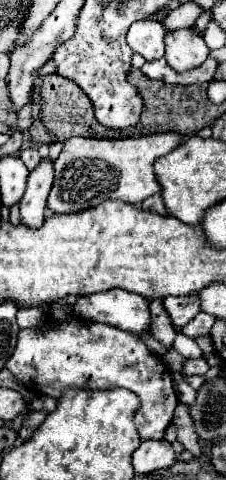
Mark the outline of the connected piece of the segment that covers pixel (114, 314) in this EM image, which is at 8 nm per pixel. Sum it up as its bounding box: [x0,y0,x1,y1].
[74,290,150,336]

